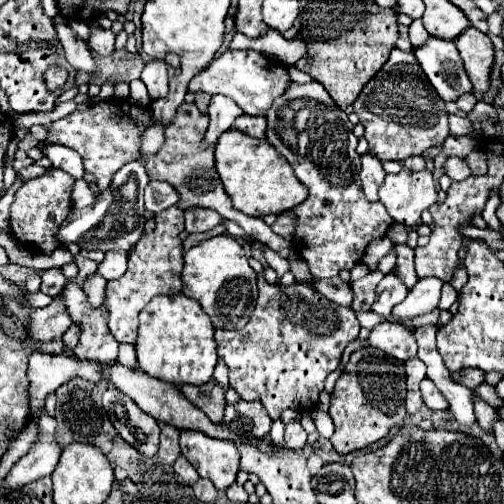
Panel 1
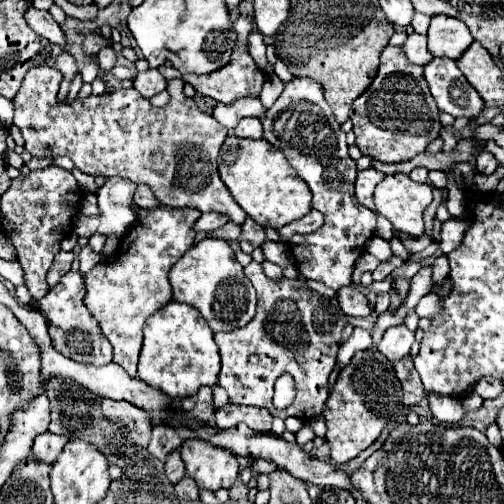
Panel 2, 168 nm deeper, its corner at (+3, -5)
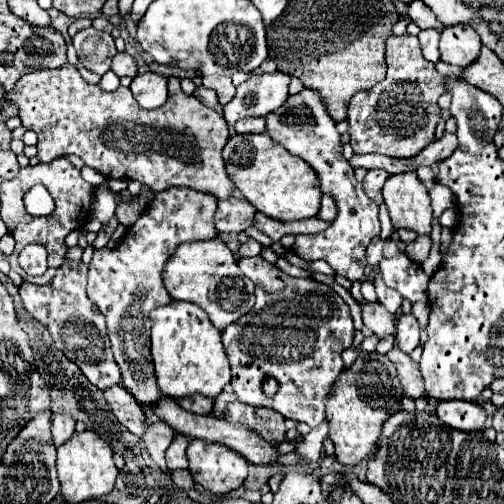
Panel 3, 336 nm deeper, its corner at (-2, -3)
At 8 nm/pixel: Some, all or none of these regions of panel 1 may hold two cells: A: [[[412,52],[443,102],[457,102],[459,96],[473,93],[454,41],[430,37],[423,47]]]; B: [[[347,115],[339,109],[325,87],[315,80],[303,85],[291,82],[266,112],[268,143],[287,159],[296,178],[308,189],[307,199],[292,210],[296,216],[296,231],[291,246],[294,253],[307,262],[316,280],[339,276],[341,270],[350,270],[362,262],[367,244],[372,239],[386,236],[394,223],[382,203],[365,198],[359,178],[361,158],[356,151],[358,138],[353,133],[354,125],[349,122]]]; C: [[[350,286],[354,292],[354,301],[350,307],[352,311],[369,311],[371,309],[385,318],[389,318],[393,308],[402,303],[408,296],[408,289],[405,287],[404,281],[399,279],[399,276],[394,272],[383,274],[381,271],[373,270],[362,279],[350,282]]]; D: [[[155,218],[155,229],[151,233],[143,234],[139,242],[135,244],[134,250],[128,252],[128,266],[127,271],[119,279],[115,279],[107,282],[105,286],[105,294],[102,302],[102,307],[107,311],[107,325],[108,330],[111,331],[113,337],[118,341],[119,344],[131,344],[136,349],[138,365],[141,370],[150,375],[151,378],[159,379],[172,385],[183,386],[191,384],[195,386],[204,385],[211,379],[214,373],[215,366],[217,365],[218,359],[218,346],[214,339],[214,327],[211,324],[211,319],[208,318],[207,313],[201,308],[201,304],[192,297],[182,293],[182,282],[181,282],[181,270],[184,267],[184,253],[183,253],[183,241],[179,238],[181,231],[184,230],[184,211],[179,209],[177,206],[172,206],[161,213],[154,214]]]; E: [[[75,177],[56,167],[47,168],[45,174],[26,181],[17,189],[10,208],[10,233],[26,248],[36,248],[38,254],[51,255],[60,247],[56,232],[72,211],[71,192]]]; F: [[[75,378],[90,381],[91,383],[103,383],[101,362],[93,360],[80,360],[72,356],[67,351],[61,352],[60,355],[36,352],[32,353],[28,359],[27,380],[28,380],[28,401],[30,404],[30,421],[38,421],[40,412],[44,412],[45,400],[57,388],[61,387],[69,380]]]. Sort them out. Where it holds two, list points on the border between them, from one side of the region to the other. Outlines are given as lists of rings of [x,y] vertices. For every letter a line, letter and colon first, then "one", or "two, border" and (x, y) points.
A: one
B: one
C: two, border (384, 274), (375, 288), (375, 299), (370, 306), (371, 308)
D: two, border (181, 293), (156, 295), (139, 312), (135, 346)
E: one
F: one

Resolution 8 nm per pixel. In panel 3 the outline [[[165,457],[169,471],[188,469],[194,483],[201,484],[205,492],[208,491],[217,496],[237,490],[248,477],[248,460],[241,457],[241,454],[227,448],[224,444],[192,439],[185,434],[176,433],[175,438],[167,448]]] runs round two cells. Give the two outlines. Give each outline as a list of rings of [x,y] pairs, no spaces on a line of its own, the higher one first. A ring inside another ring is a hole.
[[[176,433],[175,438],[173,438],[165,453],[169,471],[188,469],[189,461],[187,459],[186,450],[191,440],[192,438],[185,436],[185,434]]]
[[[192,439],[186,450],[188,470],[205,492],[221,496],[237,490],[248,477],[248,460],[224,444]]]

